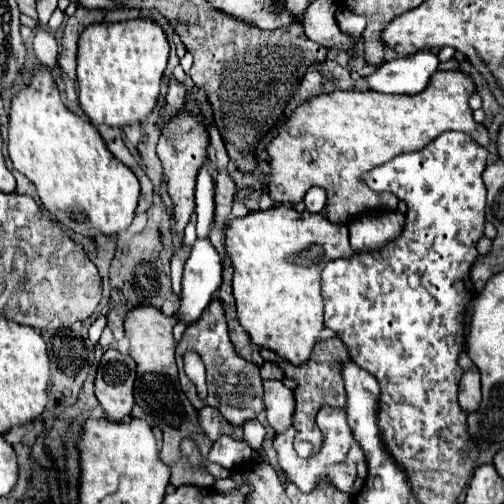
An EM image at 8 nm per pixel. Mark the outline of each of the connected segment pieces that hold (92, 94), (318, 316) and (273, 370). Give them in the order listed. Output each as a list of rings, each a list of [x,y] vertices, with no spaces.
[[[146,18],[124,20],[120,24],[92,24],[80,34],[78,44],[78,100],[84,114],[92,120],[92,124],[108,124],[108,126],[128,126],[142,122],[158,102],[160,80],[168,62],[168,40],[164,28]]]
[[[278,206],[232,218],[224,244],[234,268],[234,298],[240,326],[256,346],[274,350],[290,364],[304,364],[324,328],[320,272],[330,260],[352,256],[348,226],[332,224],[322,214]]]
[[[264,364],[262,368],[260,368],[260,378],[262,380],[282,380],[284,378],[284,374],[282,374],[282,370],[276,366],[276,364]]]

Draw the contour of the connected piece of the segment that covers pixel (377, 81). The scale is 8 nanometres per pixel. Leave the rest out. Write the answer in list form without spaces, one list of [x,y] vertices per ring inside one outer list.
[[[422,50],[414,56],[384,62],[376,72],[366,76],[366,82],[374,92],[416,94],[428,86],[428,80],[438,70],[438,64],[438,56]]]

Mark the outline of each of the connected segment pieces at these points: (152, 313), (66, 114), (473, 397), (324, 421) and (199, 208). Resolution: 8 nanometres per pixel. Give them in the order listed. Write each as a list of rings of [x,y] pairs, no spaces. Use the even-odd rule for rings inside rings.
[[[142,304],[140,308],[132,308],[132,312],[126,314],[124,332],[126,332],[126,338],[130,340],[128,352],[136,362],[136,376],[138,376],[134,384],[134,400],[148,416],[152,416],[152,420],[164,434],[160,458],[164,464],[170,464],[170,472],[172,472],[170,484],[174,488],[182,484],[212,486],[216,478],[210,474],[202,474],[204,470],[188,464],[188,460],[184,460],[184,454],[180,452],[180,442],[184,438],[192,438],[200,452],[210,452],[212,440],[204,436],[204,430],[200,428],[198,410],[188,402],[186,394],[180,394],[180,388],[178,388],[178,368],[174,360],[176,342],[172,338],[172,328],[176,322],[178,322],[176,316],[164,316],[158,308],[142,306]]]
[[[46,66],[30,70],[30,82],[12,96],[8,156],[38,190],[44,208],[68,230],[82,236],[118,234],[134,218],[140,196],[138,178],[112,156],[96,128],[70,112]]]
[[[468,370],[460,380],[460,408],[474,412],[480,406],[480,376],[478,370]]]
[[[320,408],[318,412],[318,426],[324,434],[324,444],[320,448],[318,454],[310,456],[310,458],[300,458],[292,446],[294,440],[294,428],[286,430],[284,434],[278,434],[274,438],[274,448],[278,452],[278,464],[284,470],[288,482],[296,484],[300,492],[308,494],[312,492],[320,482],[330,482],[332,486],[336,486],[342,492],[348,494],[358,494],[360,488],[364,486],[366,480],[366,458],[362,448],[356,444],[356,440],[352,438],[352,432],[346,424],[346,410],[338,410],[338,408]]]
[[[206,166],[200,168],[198,184],[196,184],[196,234],[198,238],[208,238],[210,226],[214,222],[214,180],[208,174]]]

